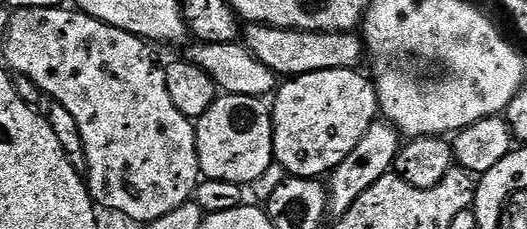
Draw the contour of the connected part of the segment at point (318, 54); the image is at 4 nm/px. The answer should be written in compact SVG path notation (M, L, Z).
M248 23L241 32L242 43L269 70L279 78L313 74L321 70L358 69L365 60L362 35L349 32L302 32L296 28L278 28L272 24Z

